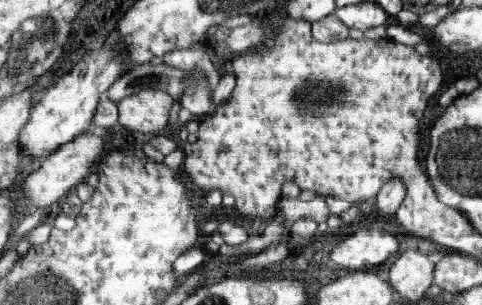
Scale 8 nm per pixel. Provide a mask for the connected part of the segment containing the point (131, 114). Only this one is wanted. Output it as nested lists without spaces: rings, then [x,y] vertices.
[[[142,90],[117,104],[118,124],[132,131],[154,135],[162,132],[170,120],[172,95],[164,90]]]

